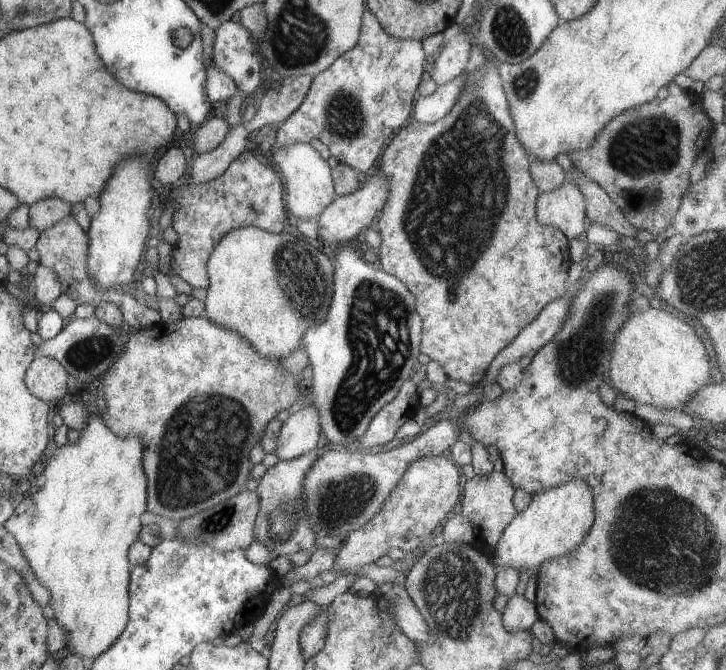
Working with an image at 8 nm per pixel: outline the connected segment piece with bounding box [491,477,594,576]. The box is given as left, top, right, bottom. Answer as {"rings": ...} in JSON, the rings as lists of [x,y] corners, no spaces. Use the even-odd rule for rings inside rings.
{"rings":[[[569,477],[563,483],[551,485],[543,492],[535,492],[523,510],[516,512],[513,519],[501,532],[494,547],[491,565],[494,568],[513,566],[519,571],[525,568],[531,574],[537,573],[539,564],[547,558],[558,558],[577,548],[589,532],[594,520],[591,490],[583,480]]]}

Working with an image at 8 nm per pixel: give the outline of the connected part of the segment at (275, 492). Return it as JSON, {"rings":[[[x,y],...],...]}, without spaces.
{"rings":[[[316,448],[291,460],[281,460],[267,469],[265,474],[252,483],[252,490],[259,496],[260,506],[253,524],[253,539],[261,542],[273,558],[296,551],[315,550],[316,533],[307,524],[303,504],[303,476],[317,460]]]}

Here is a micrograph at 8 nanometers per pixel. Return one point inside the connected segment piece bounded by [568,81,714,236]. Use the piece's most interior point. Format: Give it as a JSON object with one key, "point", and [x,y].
{"point":[641,158]}

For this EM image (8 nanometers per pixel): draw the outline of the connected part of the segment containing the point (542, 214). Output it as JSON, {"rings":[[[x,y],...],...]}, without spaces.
{"rings":[[[569,180],[555,190],[539,192],[534,210],[539,224],[557,228],[567,240],[576,239],[583,231],[583,196]]]}

